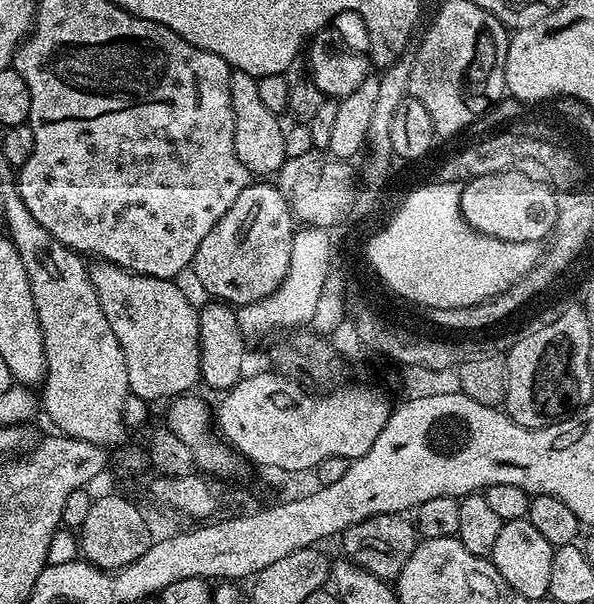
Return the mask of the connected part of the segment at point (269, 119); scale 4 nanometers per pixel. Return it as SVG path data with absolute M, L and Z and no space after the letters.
M232 70L229 97L233 105L233 149L241 165L245 165L245 169L249 169L252 176L274 176L288 159L285 153L285 141L288 136L285 134L285 127L283 131L282 125L279 124L280 116L273 114L261 101L256 76L244 71Z

